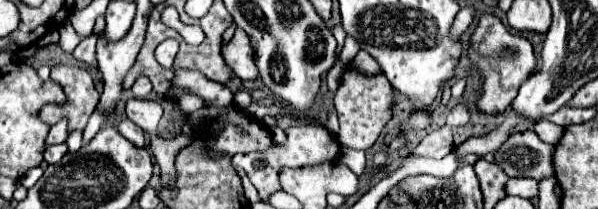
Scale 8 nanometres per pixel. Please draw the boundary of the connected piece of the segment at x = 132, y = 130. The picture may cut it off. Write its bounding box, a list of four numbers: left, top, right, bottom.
[118,119,146,147]

